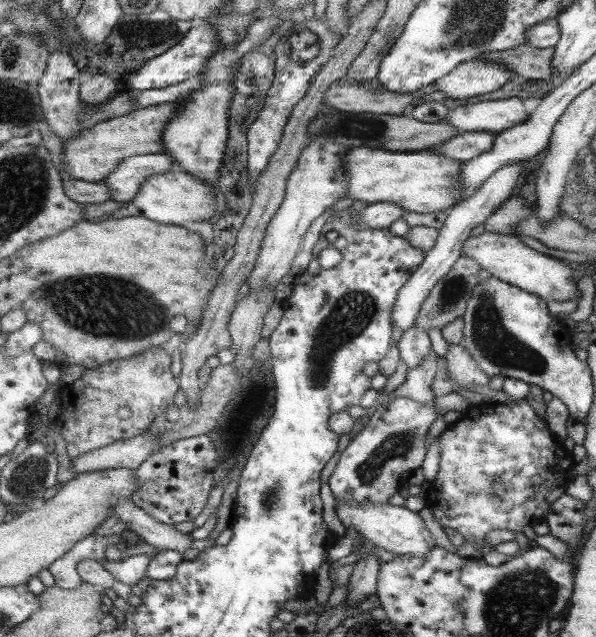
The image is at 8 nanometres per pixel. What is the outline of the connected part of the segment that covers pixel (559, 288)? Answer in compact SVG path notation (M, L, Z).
M481 233L478 237L467 237L461 247L461 255L472 258L491 276L500 278L526 293L534 294L545 301L578 300L578 285L573 280L575 267L564 265L560 260L544 256L528 248L514 235L500 235L499 233Z

